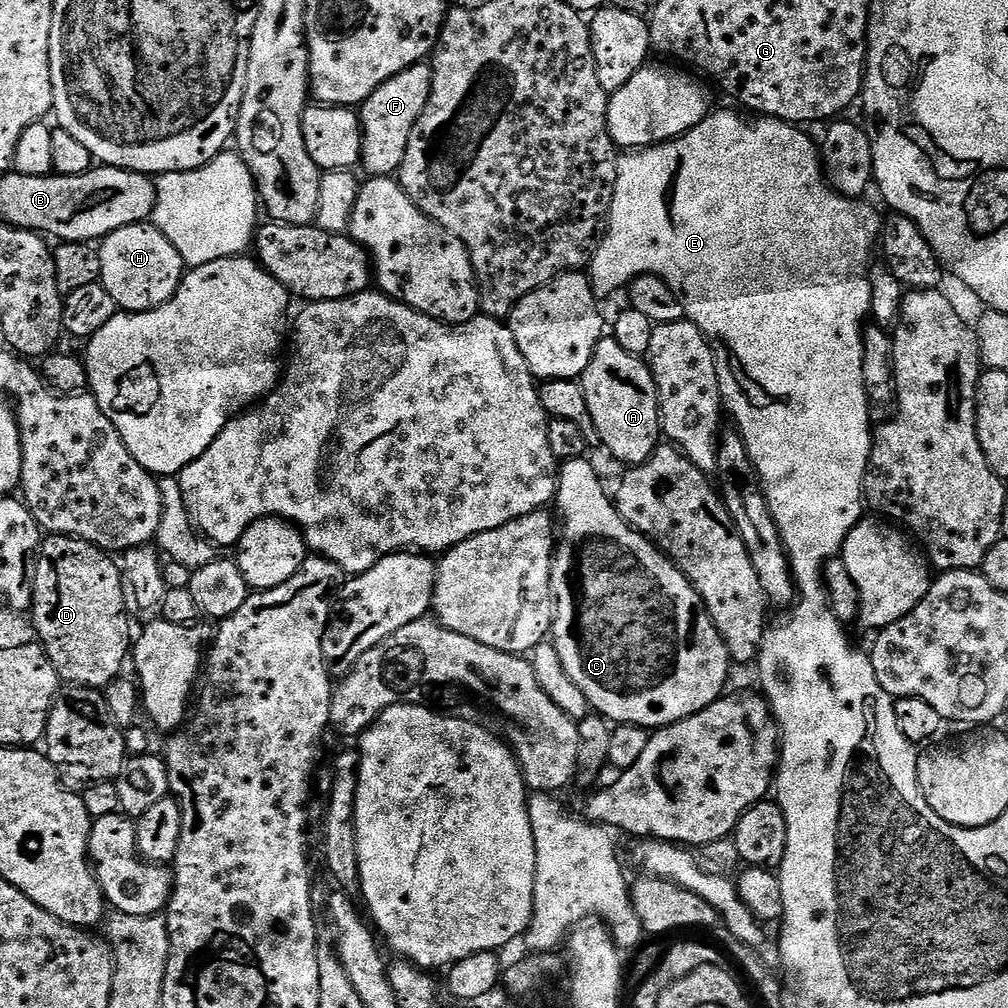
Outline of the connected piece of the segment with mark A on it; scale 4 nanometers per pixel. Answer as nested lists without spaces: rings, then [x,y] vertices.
[[[601,338],[590,358],[590,366],[586,366],[582,383],[596,436],[604,443],[605,450],[614,459],[621,460],[624,466],[649,460],[662,443],[662,433],[658,390],[647,363],[622,350],[616,340]]]

